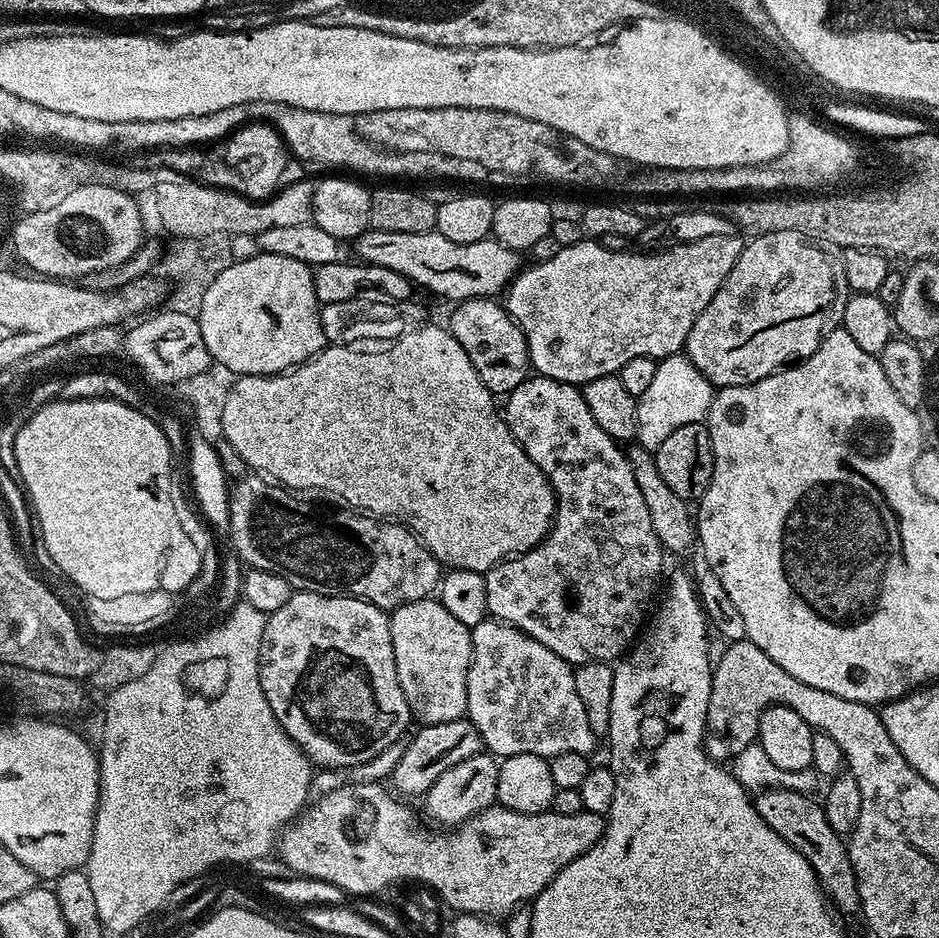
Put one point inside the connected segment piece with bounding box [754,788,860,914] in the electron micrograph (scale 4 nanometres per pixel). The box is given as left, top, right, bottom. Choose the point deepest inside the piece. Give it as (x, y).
(794, 816)

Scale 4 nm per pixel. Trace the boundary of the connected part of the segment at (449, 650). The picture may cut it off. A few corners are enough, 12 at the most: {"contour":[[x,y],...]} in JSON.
{"contour":[[436,598],[391,609],[412,720],[465,719],[470,629]]}

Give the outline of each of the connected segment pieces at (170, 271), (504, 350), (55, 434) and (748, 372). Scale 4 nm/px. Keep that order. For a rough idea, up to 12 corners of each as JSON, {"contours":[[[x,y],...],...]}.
{"contours":[[[252,235],[178,236],[158,265],[168,308],[199,317],[213,278],[260,252]],[[463,300],[446,327],[493,394],[528,379],[503,303]],[[53,399],[14,438],[61,577],[191,589],[173,445],[117,400]],[[751,237],[683,351],[717,389],[843,325],[838,245]]]}

